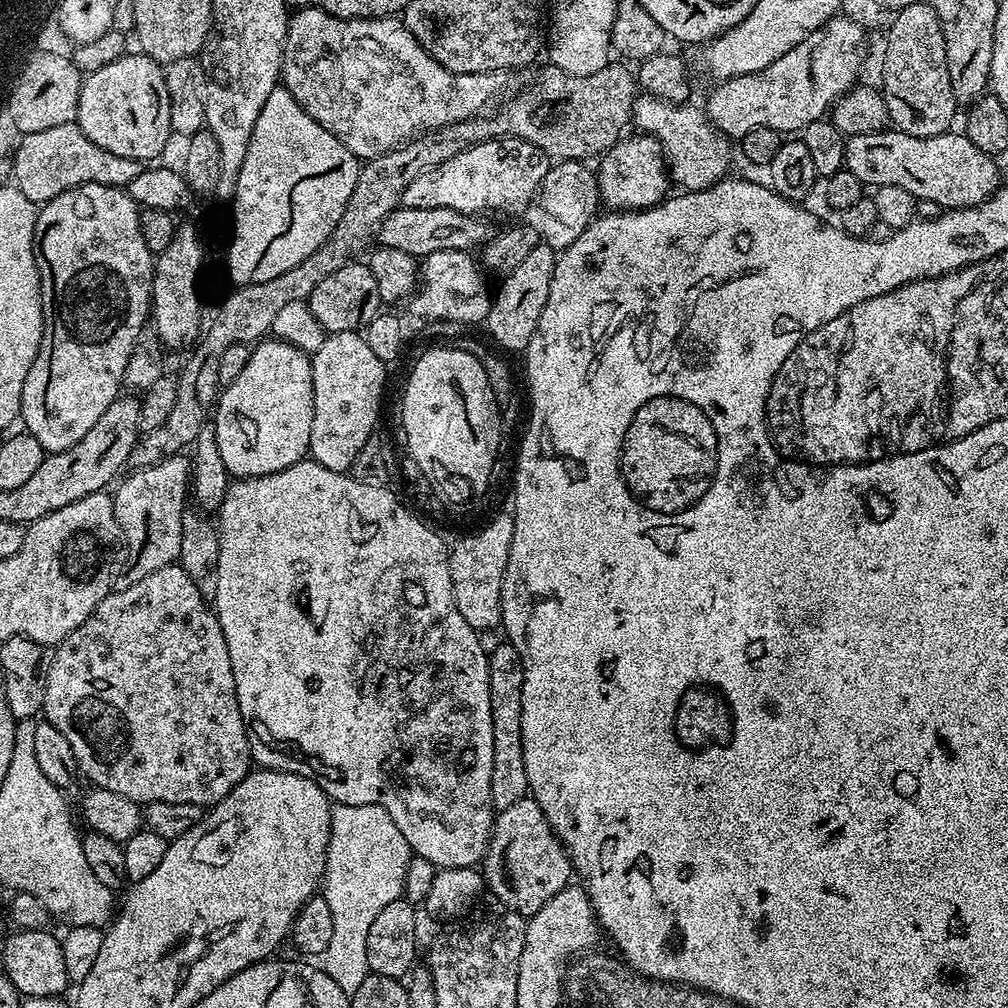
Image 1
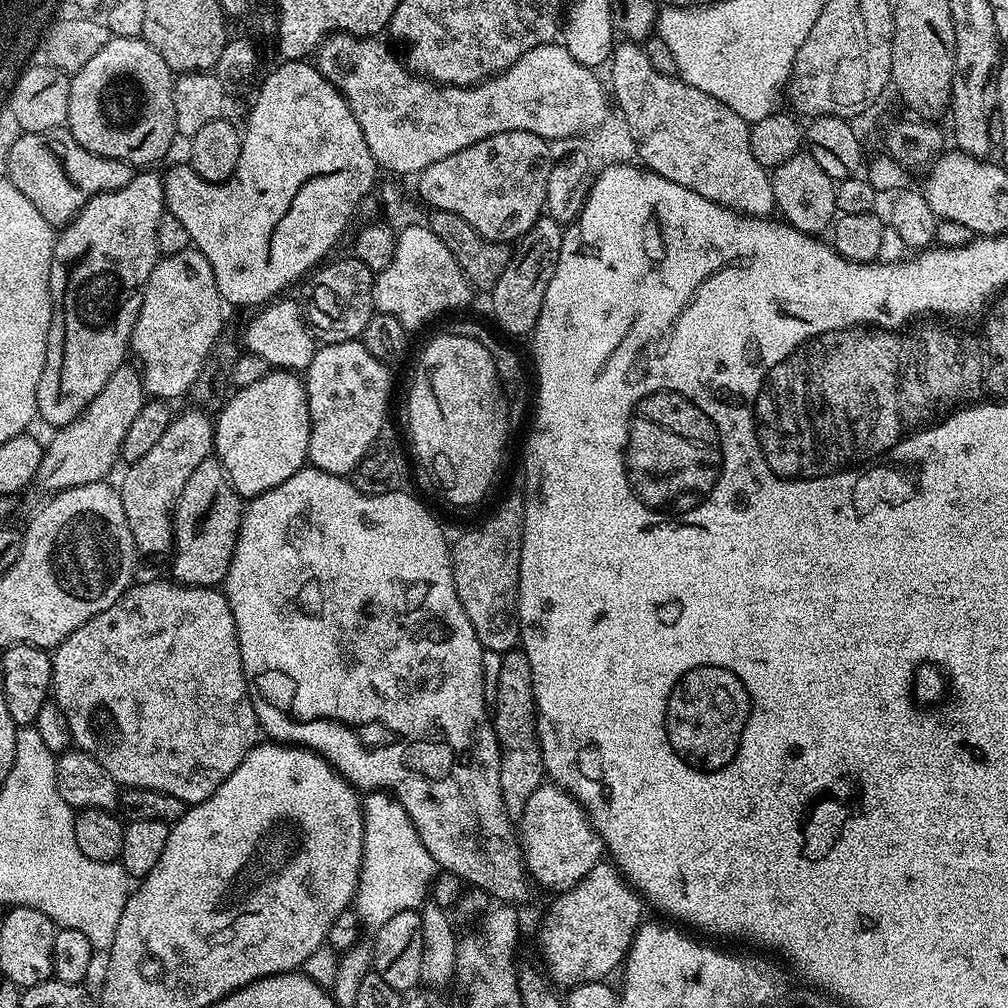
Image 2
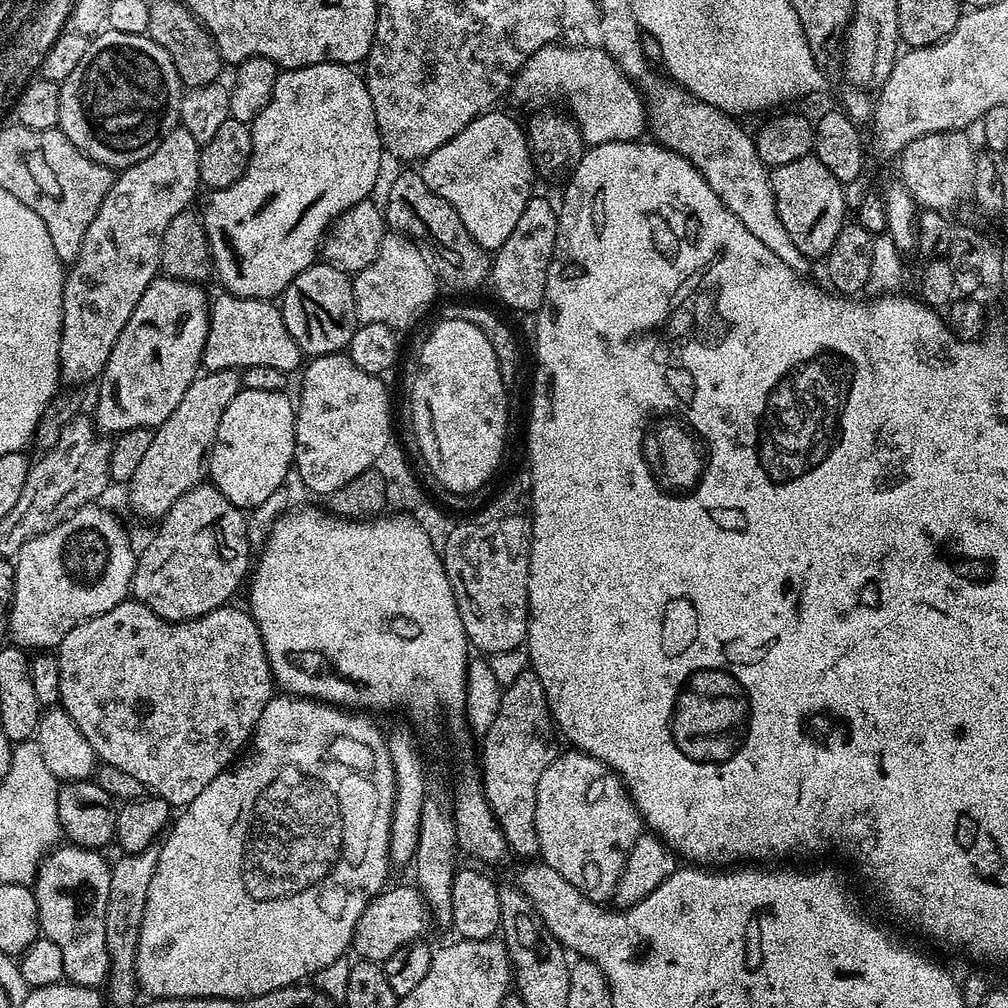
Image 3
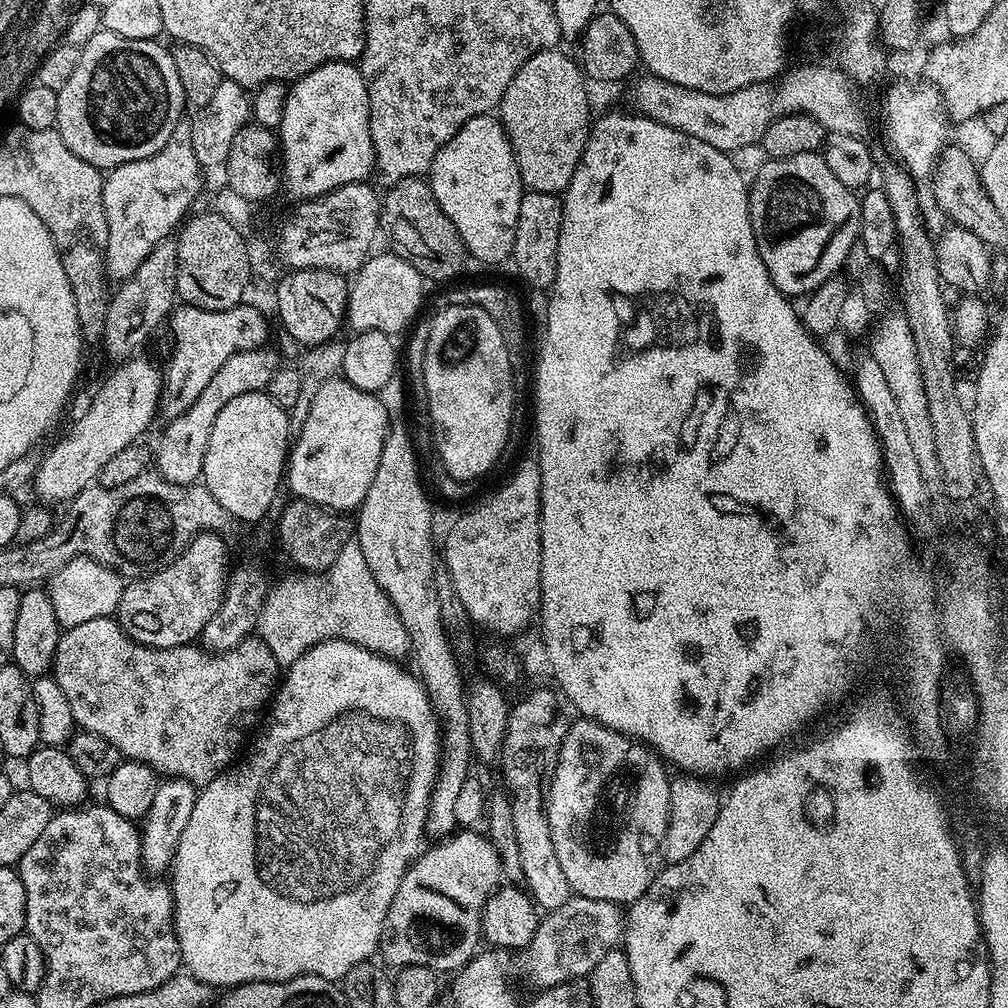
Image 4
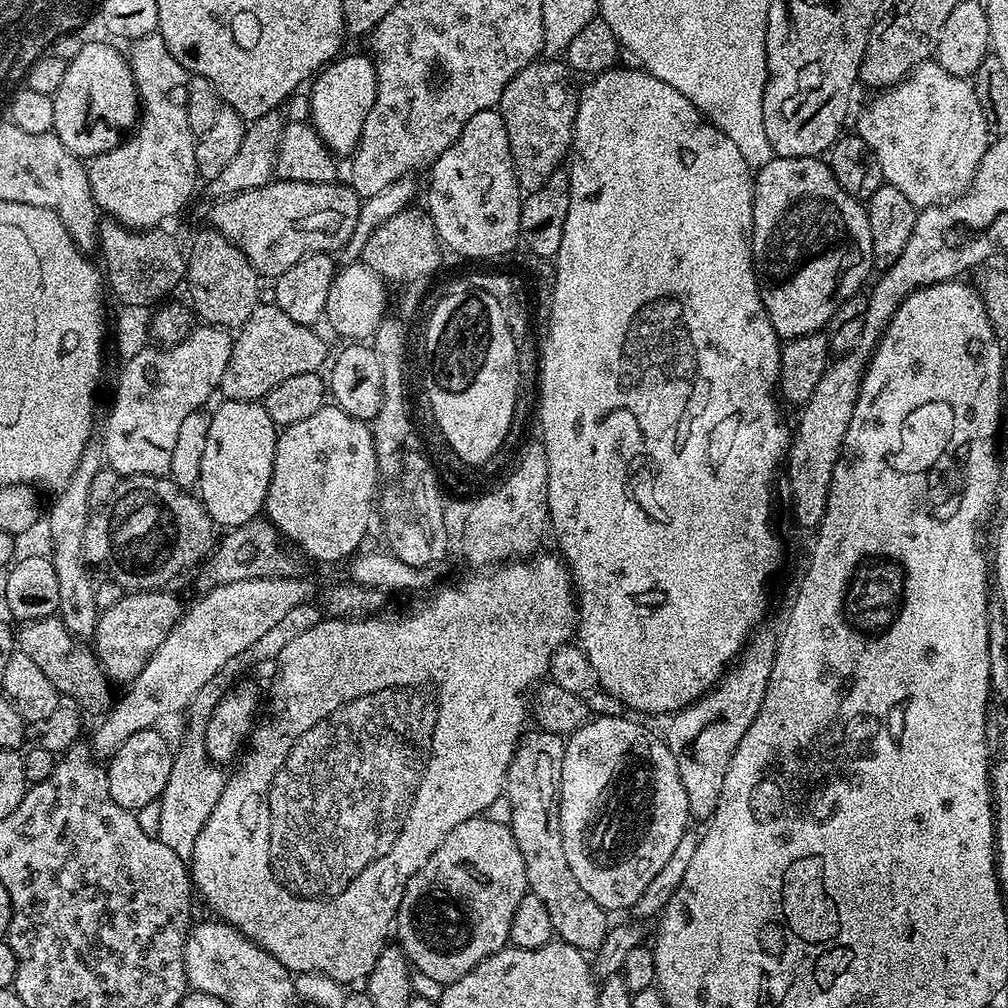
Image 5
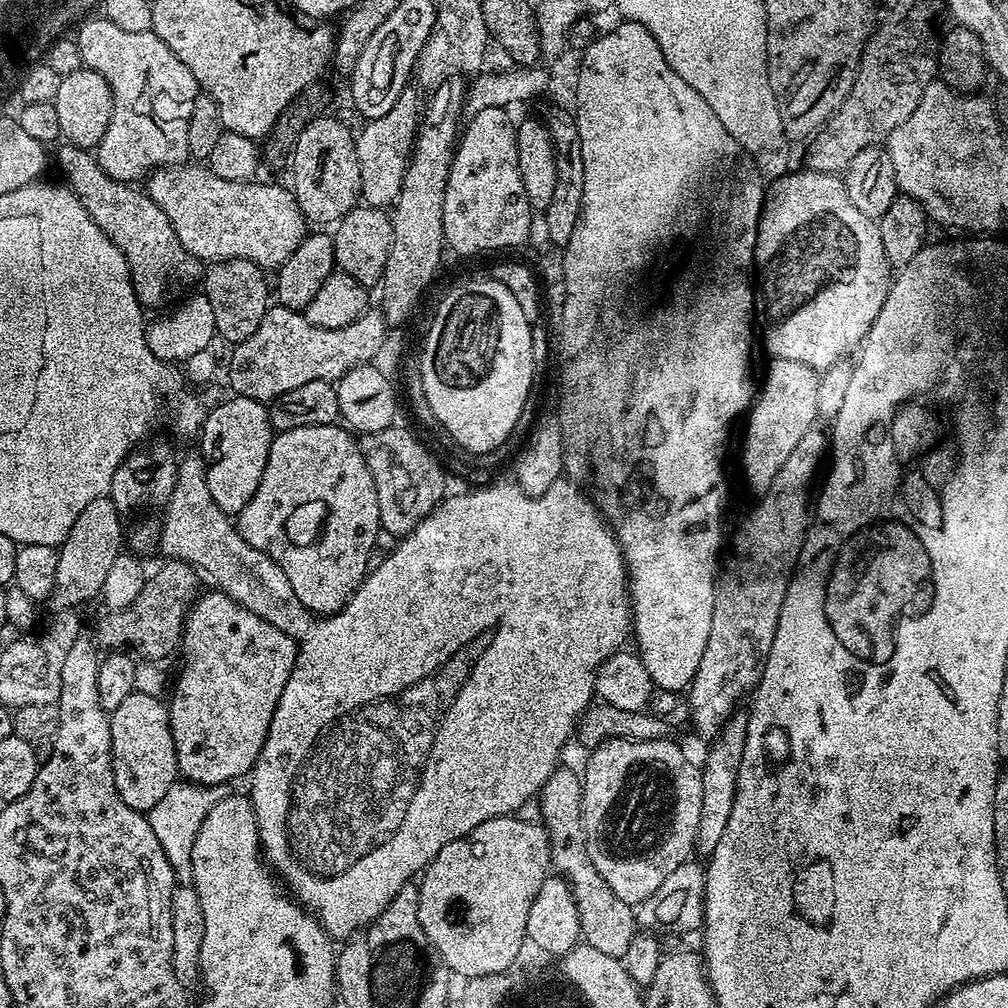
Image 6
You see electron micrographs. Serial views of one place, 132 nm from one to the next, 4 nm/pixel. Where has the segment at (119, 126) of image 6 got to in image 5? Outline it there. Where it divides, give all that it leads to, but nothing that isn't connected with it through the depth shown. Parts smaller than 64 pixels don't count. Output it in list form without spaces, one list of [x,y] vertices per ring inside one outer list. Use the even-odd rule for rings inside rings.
[[[158,34],[131,45],[126,59],[136,79],[142,111],[134,131],[114,150],[87,161],[90,190],[97,208],[105,217],[127,228],[155,229],[164,216],[176,216],[188,204],[196,188],[196,141],[186,122],[181,103],[188,93],[190,74],[165,46]]]

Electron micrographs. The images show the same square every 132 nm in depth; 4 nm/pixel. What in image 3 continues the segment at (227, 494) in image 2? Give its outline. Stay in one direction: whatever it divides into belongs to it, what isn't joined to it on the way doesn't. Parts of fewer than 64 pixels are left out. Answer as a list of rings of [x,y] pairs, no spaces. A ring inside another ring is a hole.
[[[201,482],[186,490],[186,494],[182,494],[182,498],[170,506],[166,515],[160,517],[158,527],[160,529],[153,534],[144,553],[141,551],[136,557],[131,595],[164,620],[193,620],[205,616],[210,610],[225,607],[243,578],[245,581],[252,562],[245,511],[234,506],[234,502],[219,492],[215,484]]]

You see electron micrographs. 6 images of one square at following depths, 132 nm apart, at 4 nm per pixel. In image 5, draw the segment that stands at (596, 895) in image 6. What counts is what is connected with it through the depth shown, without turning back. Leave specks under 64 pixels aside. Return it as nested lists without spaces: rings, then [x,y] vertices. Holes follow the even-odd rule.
[[[529,731],[516,747],[516,754],[508,767],[508,782],[506,795],[513,807],[513,820],[510,825],[514,838],[522,850],[526,862],[528,886],[531,895],[542,898],[546,908],[550,910],[553,933],[570,946],[581,950],[597,950],[600,948],[610,929],[609,913],[582,886],[574,876],[567,861],[566,850],[562,840],[562,826],[560,825],[560,779],[562,778],[562,758],[564,757],[565,737],[558,733]]]

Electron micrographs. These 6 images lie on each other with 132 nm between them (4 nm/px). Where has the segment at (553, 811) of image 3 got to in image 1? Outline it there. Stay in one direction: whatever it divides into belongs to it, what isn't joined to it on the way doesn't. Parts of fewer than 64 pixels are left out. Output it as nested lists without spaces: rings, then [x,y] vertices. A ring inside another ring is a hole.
[[[531,795],[495,813],[488,849],[484,851],[482,875],[487,891],[492,891],[500,899],[497,901],[508,911],[517,912],[525,918],[542,910],[542,906],[546,906],[554,894],[569,887],[571,880],[568,879],[574,876],[572,861]]]

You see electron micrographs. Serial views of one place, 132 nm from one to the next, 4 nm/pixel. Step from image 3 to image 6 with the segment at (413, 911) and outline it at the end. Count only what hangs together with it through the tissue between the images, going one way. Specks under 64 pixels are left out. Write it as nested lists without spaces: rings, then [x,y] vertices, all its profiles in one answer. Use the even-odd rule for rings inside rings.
[[[515,814],[490,818],[486,822],[482,822],[482,826],[474,826],[474,830],[470,830],[470,834],[442,846],[442,850],[438,850],[436,857],[431,860],[419,877],[416,905],[418,906],[418,922],[422,922],[422,930],[426,934],[426,938],[432,943],[432,949],[444,959],[444,965],[448,967],[449,973],[456,975],[457,972],[458,975],[462,976],[461,978],[498,974],[504,972],[514,962],[514,958],[517,957],[521,949],[524,936],[528,935],[526,918],[530,918],[530,905],[534,903],[534,898],[538,898],[538,890],[542,890],[542,882],[546,882],[551,868],[552,851],[548,845],[548,831],[545,830],[543,823],[522,822],[518,820]]]

